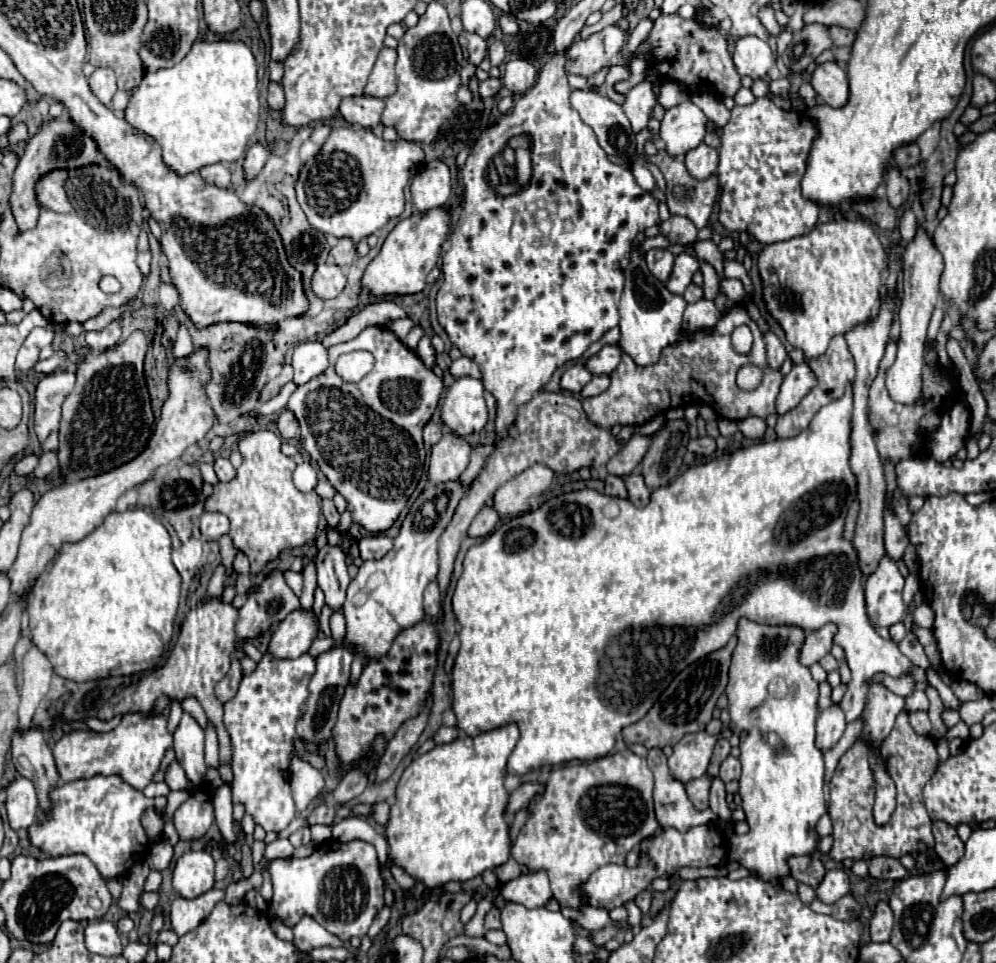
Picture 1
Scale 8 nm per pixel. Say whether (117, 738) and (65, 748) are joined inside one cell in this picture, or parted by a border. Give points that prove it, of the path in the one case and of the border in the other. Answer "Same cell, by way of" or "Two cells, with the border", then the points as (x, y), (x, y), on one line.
Same cell, by way of (106, 739), (71, 760)

